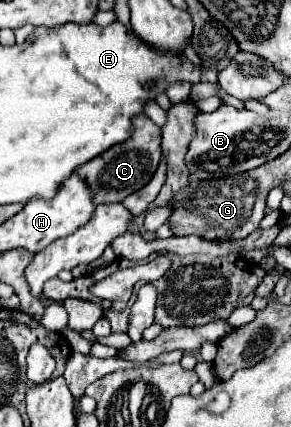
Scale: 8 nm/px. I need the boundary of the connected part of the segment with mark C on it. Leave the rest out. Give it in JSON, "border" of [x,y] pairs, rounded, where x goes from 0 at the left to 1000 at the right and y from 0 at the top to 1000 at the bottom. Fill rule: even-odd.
{"border":[[[474,267],[460,272],[460,304],[433,333],[385,342],[378,351],[364,351],[364,361],[344,361],[337,370],[316,370],[309,379],[296,379],[296,389],[268,389],[254,407],[268,407],[309,436],[330,464],[323,468],[330,482],[419,473],[433,459],[474,450],[488,436],[502,436],[502,426],[515,426],[557,370],[550,328],[557,328],[550,300],[509,272]]]}

